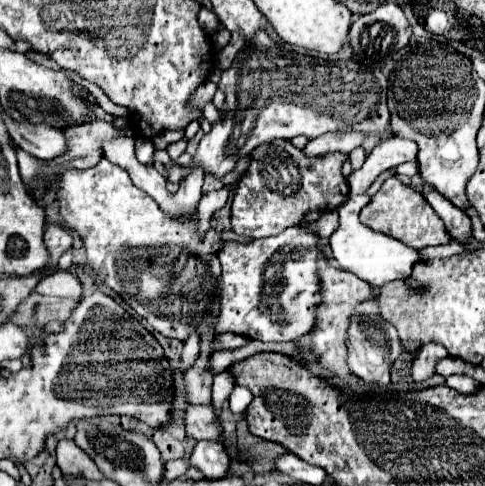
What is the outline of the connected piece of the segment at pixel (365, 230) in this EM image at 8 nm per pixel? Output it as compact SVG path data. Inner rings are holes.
M349 195L349 199L343 203L343 207L339 207L339 215L341 215L341 225L339 229L335 229L335 233L329 237L329 245L333 251L333 257L337 259L337 263L355 273L359 279L367 281L369 285L385 285L389 281L397 281L397 279L407 279L413 271L413 265L419 263L419 253L413 247L407 247L401 241L395 241L383 233L375 233L369 227L363 227L357 219L359 211L371 203L371 195Z

